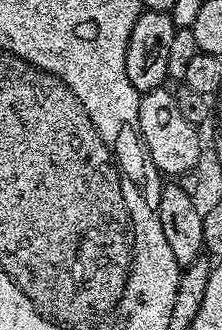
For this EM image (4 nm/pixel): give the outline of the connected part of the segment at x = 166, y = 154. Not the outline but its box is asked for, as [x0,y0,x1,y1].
[138,87,203,178]

